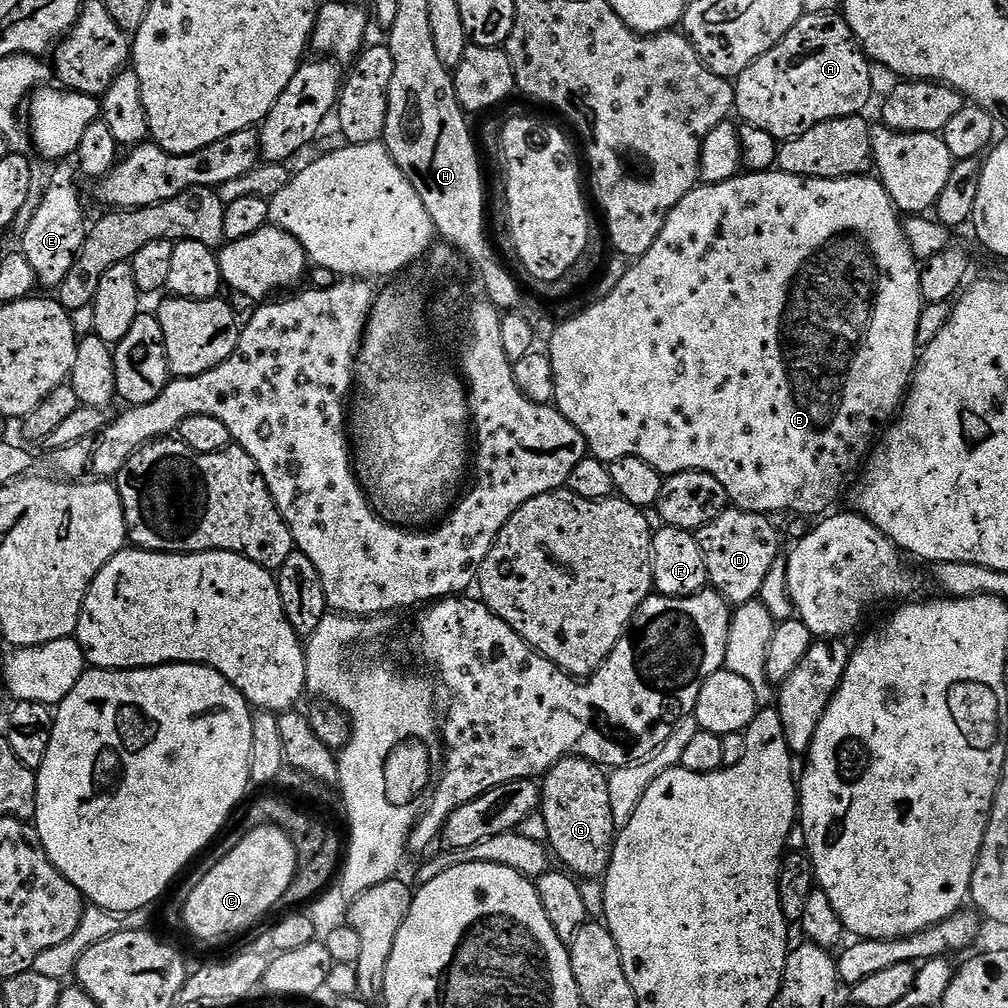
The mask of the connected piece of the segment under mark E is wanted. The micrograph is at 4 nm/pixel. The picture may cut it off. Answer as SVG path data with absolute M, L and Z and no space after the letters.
M60 166L56 173L52 176L52 185L44 192L44 197L40 200L40 205L36 208L36 213L32 217L27 217L28 225L24 228L24 241L18 244L19 251L24 253L26 262L30 262L30 266L34 269L37 285L41 289L52 288L59 289L62 282L66 282L66 274L70 274L70 266L74 266L76 261L76 253L82 250L84 238L86 235L86 223L84 224L84 208L80 205L80 196L76 193L76 188L72 185L71 167Z

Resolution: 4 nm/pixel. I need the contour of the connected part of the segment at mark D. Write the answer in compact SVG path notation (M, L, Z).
M729 506L714 522L702 526L694 533L698 546L702 546L702 558L706 558L706 570L708 571L708 583L719 596L728 601L729 605L739 606L755 601L762 590L762 582L774 565L776 557L781 555L780 536L776 528L771 524L769 517L762 512L747 512L735 506Z

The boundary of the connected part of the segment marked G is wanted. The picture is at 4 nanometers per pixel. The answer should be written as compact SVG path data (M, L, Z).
M567 756L544 773L538 812L546 822L546 841L551 855L561 860L571 875L585 881L603 877L610 866L617 826L610 806L609 773L581 756Z

